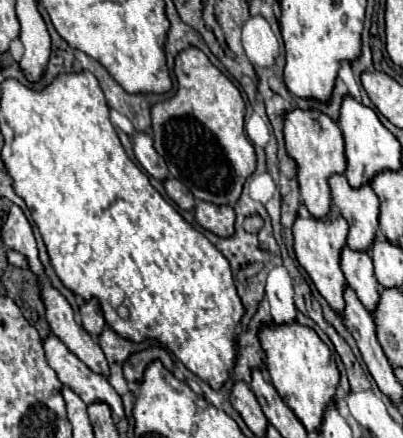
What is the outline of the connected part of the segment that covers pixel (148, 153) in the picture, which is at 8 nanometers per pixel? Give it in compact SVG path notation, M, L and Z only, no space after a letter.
M134 131L132 135L132 143L134 143L134 157L138 159L138 163L156 179L166 179L168 171L166 171L166 163L164 159L154 151L152 147L152 137L146 135L144 131Z

